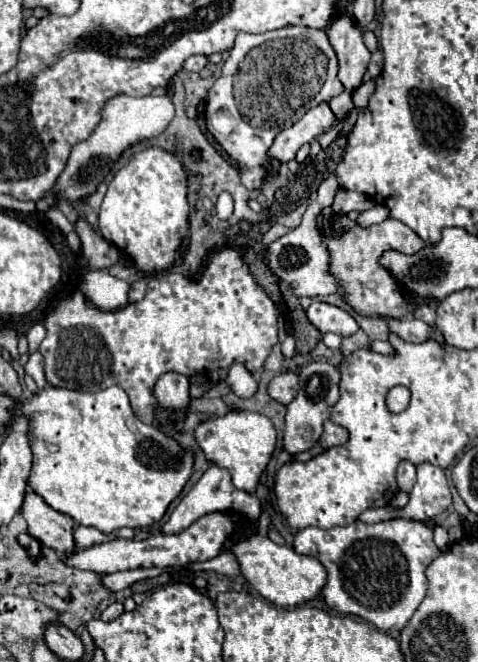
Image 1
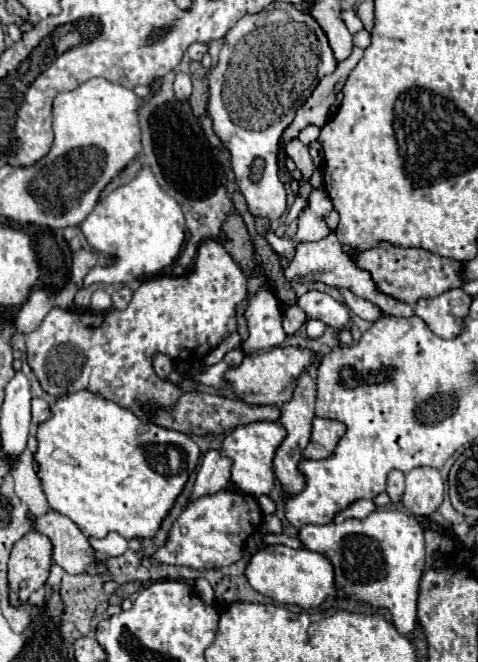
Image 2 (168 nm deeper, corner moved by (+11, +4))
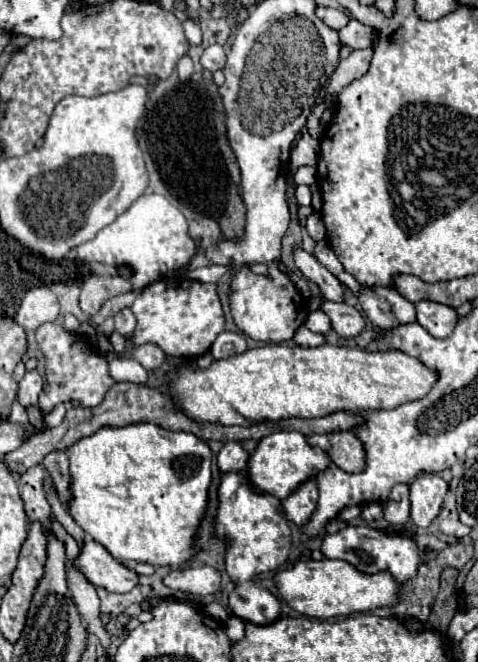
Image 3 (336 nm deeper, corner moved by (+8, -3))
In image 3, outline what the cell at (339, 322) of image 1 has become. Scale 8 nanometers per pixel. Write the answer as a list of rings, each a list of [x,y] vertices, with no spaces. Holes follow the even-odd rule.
[[[323,300],[321,310],[331,318],[333,330],[343,338],[357,336],[365,326],[365,318],[353,306],[345,304],[345,302],[327,302],[327,300]]]

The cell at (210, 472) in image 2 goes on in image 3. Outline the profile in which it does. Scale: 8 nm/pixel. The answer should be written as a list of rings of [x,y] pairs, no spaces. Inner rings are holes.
[[[227,442],[219,456],[217,456],[217,468],[221,474],[229,474],[231,470],[245,470],[247,466],[247,452],[239,442]]]

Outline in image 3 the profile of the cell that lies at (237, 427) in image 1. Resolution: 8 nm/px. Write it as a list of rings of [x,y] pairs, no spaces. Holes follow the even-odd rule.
[[[273,432],[257,442],[255,450],[247,460],[247,476],[251,478],[251,486],[257,490],[271,494],[275,498],[287,498],[301,482],[313,478],[319,470],[325,470],[331,464],[329,456],[307,444],[307,438],[299,432]]]

